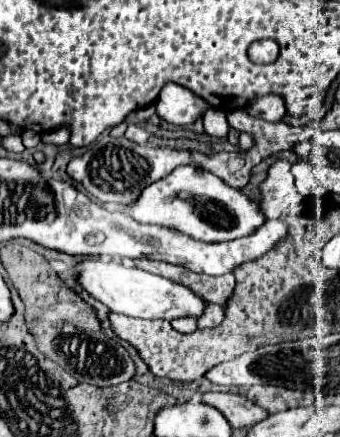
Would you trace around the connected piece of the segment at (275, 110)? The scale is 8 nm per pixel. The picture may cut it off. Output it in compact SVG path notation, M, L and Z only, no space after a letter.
M263 96L259 100L251 100L245 110L251 116L263 118L267 122L279 122L286 114L285 102L281 96Z

